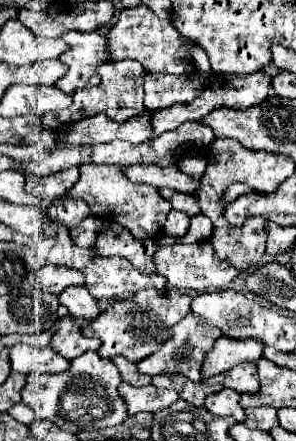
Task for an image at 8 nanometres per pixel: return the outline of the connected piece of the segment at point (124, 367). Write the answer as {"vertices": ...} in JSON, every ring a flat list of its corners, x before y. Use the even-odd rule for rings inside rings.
{"vertices":[[121,355,115,357,115,359,111,359,111,361,113,361,115,367,119,369,119,373,121,373,121,377,123,377,125,383,131,383,133,387,141,387,141,385,149,385,149,383,151,383,151,377,149,377,149,375,141,375,141,373,137,371,135,363,123,359]]}

